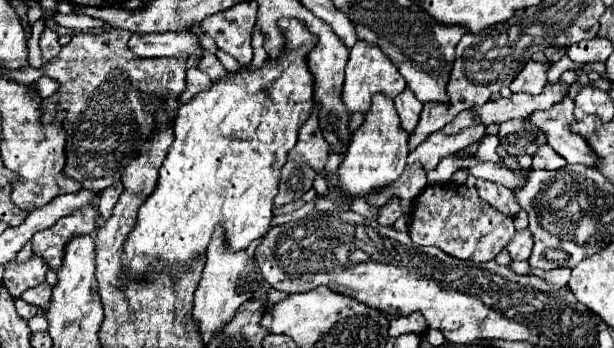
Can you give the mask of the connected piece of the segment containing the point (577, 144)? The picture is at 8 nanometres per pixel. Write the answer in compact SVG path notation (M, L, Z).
M564 97L560 103L552 105L550 109L534 113L534 117L528 117L528 121L534 121L534 125L538 125L538 129L546 133L548 145L556 153L560 153L568 163L596 167L598 157L590 149L588 141L582 135L570 131L570 123L574 121L572 109L574 101L570 97Z

